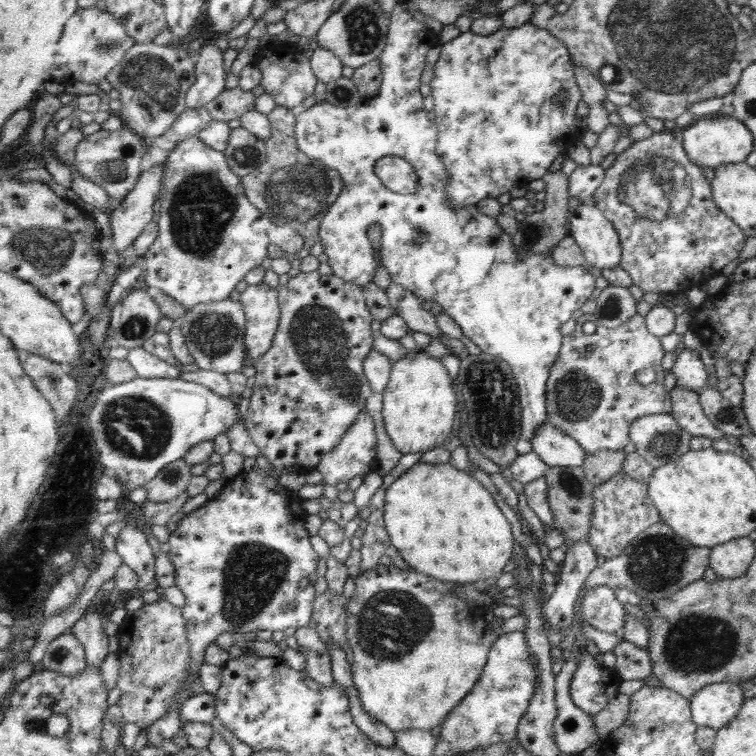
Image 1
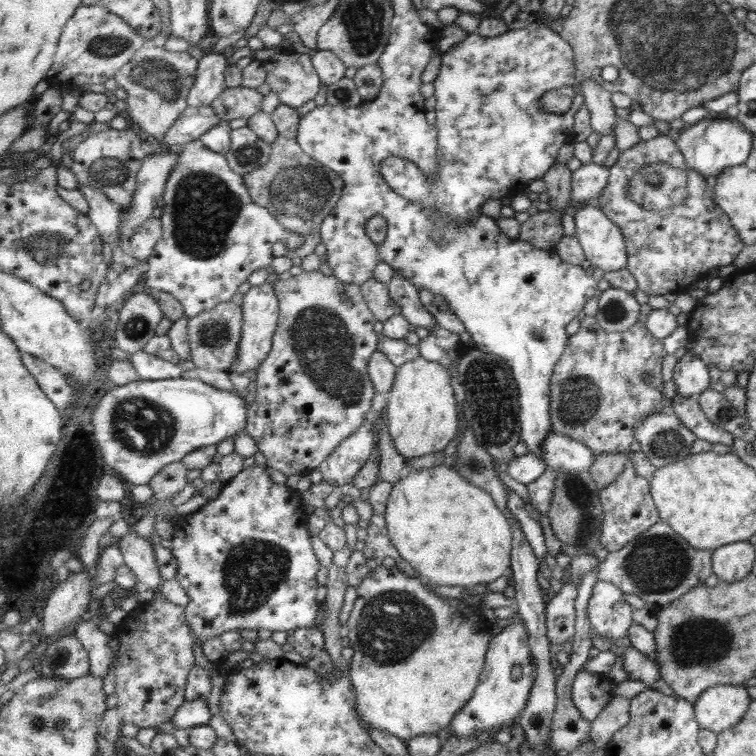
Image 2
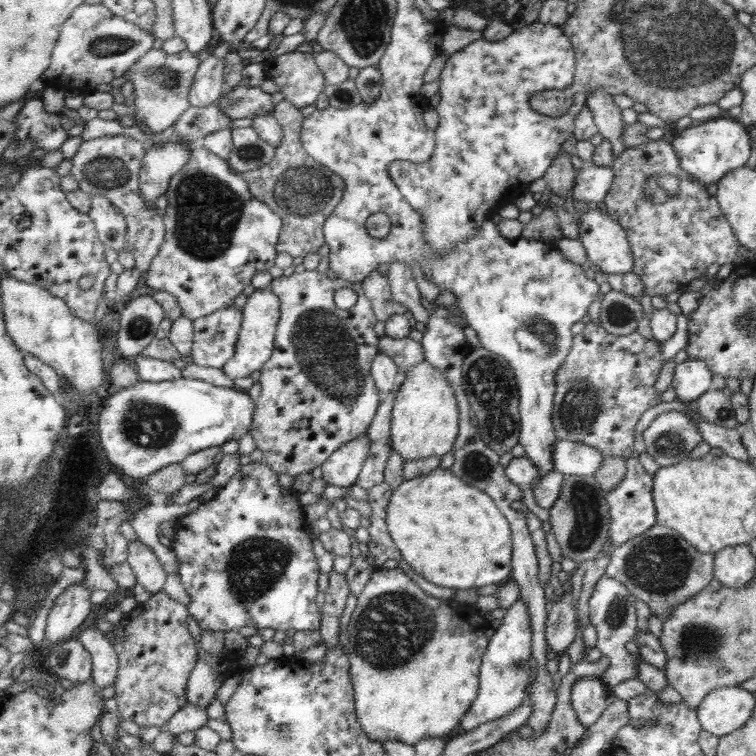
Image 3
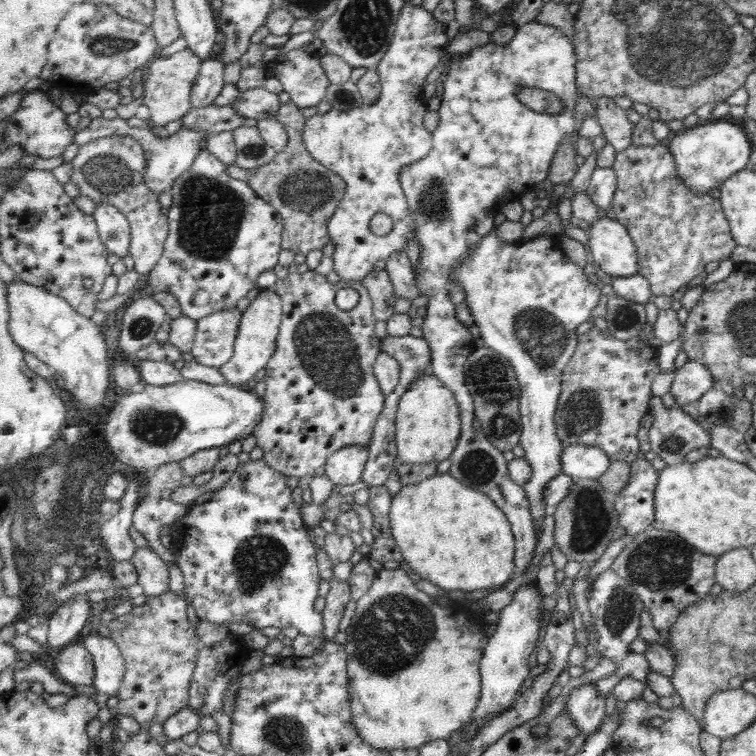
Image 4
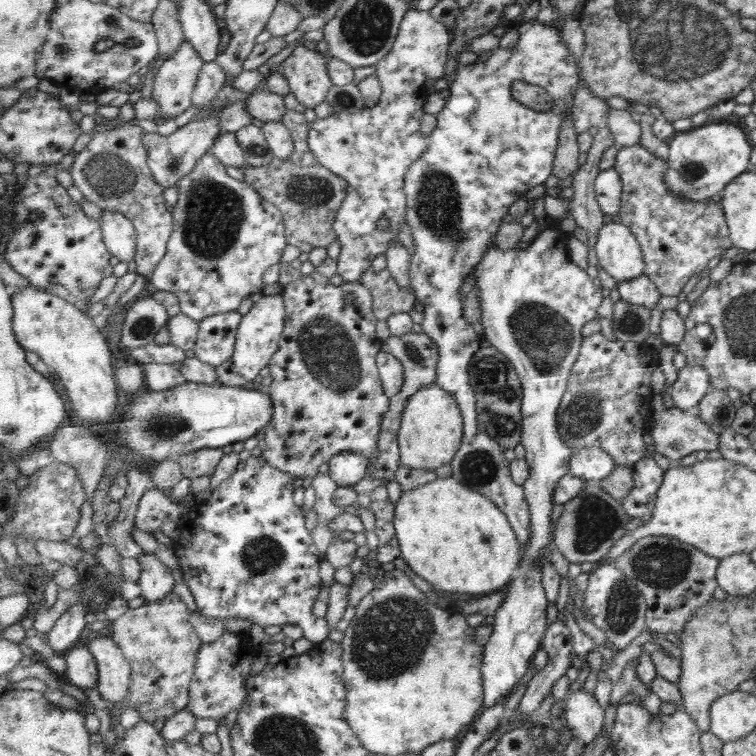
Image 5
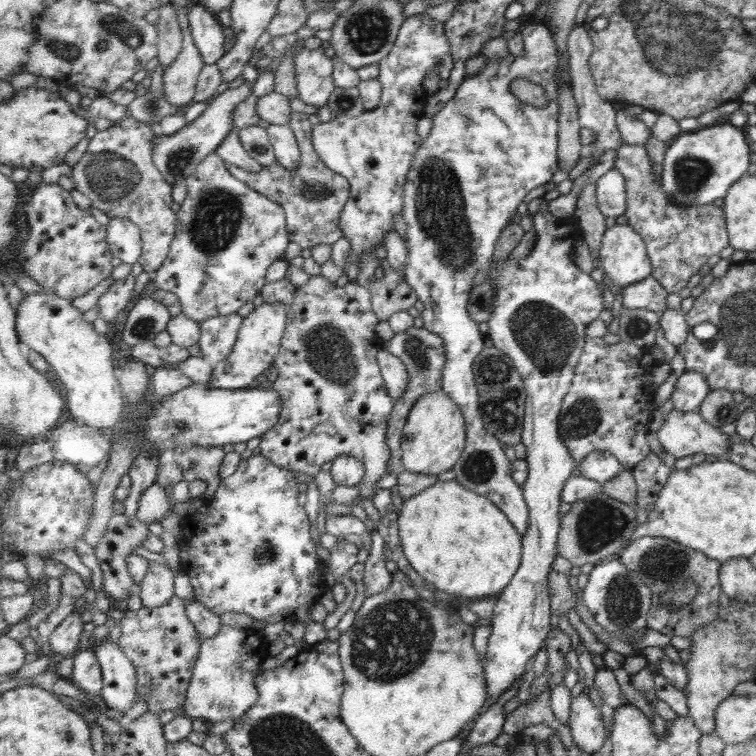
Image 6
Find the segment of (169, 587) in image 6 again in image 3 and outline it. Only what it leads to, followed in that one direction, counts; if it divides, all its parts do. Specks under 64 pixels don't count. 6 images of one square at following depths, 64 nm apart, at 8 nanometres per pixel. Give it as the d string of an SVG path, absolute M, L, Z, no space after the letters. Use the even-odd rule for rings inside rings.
M131 542L127 562L133 566L139 586L143 586L149 594L165 592L165 584L169 580L169 572L159 556L145 542Z

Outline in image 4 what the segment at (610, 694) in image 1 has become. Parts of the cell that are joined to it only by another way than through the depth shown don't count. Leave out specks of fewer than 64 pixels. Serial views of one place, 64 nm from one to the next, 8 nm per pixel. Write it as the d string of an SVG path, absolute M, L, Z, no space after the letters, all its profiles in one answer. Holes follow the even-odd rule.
M583 684L569 692L563 712L581 734L591 736L605 718L605 700L595 684Z

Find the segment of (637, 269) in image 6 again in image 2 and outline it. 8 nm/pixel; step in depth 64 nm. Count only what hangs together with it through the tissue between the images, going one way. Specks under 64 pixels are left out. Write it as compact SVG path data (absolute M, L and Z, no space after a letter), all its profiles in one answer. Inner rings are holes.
M593 204L571 214L575 220L575 240L583 250L587 262L603 272L625 270L627 252L619 228Z

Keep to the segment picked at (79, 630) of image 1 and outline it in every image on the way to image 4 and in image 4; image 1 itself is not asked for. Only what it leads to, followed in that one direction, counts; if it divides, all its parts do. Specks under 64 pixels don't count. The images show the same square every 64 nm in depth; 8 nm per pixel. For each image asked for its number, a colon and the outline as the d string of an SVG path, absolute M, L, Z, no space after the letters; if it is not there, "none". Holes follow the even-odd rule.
2: M93 622L77 624L73 634L79 638L79 642L85 646L85 650L91 656L91 674L105 678L111 664L117 660L117 652L113 652L109 646L111 636L101 632L99 626Z
3: M95 628L81 630L77 640L93 656L93 680L97 688L103 690L107 686L115 686L119 680L119 670L123 668L123 662L119 662L115 646L105 638L103 632Z
4: M99 634L87 636L83 644L95 658L97 676L93 688L97 692L109 694L109 698L119 698L119 690L123 688L127 676L127 658L123 658L123 650L117 648L113 638L105 638Z

